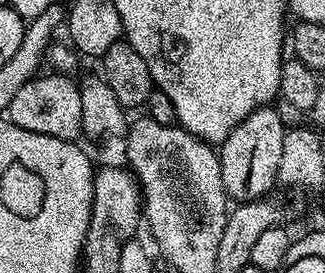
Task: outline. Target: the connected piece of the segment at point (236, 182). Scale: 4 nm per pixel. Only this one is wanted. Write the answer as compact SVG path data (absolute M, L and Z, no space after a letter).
M264 106L246 116L218 149L221 182L232 201L242 202L266 197L272 191L271 183L276 183L285 123L283 124L282 118L273 109L274 107Z

